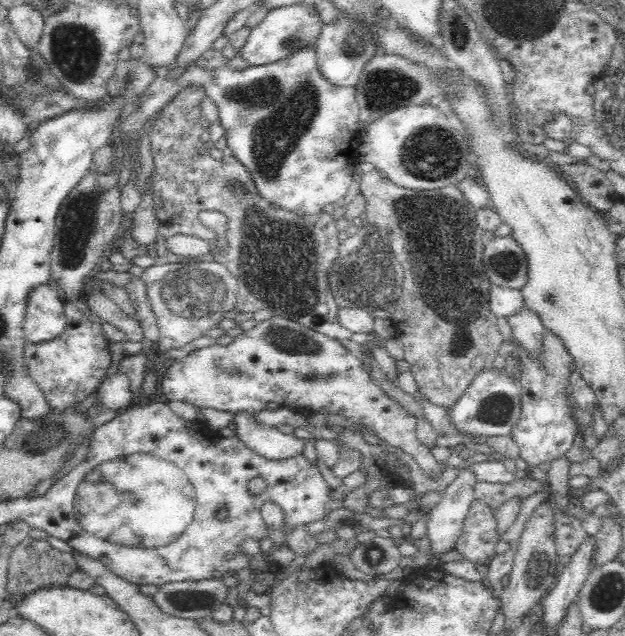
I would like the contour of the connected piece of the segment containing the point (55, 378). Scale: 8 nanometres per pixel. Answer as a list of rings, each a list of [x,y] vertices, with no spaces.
[[[82,299],[64,301],[65,329],[59,337],[43,343],[25,343],[22,354],[27,372],[36,383],[52,410],[58,413],[86,400],[106,378],[112,364],[108,345],[110,341],[102,333],[102,320],[90,314]]]

